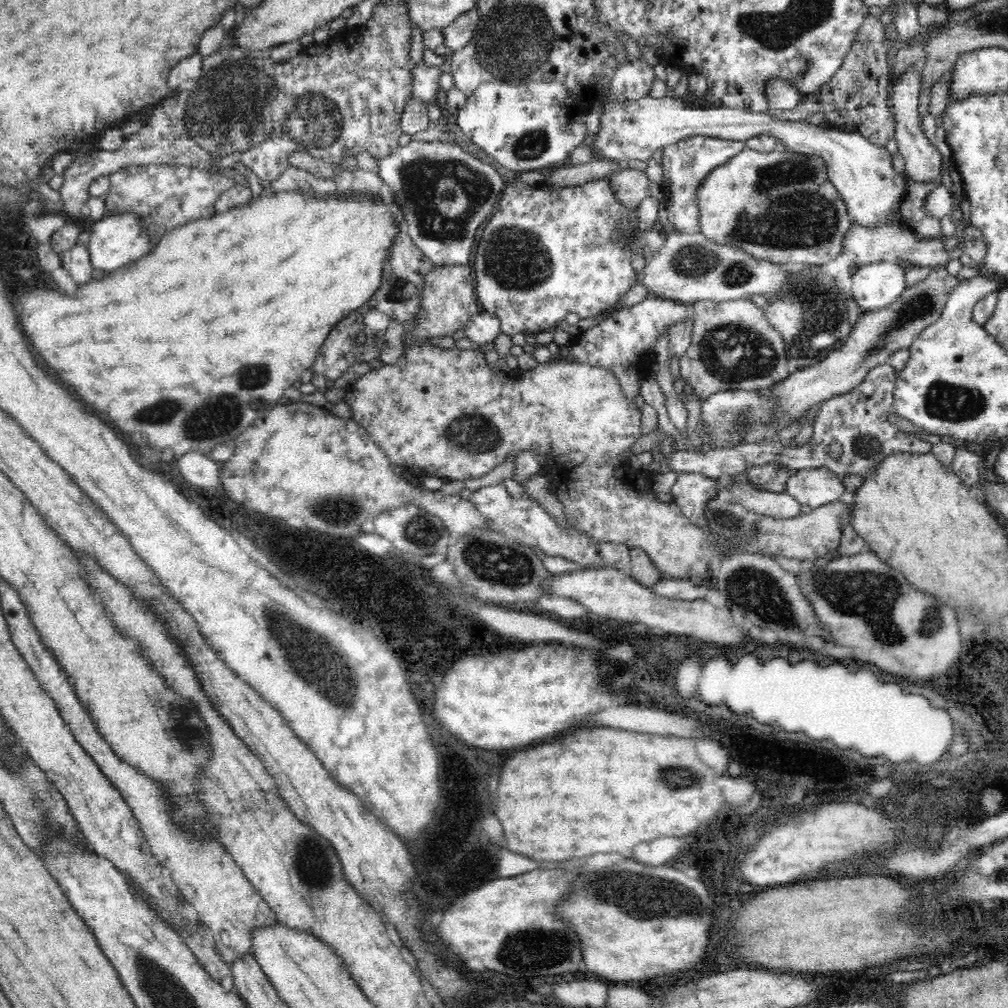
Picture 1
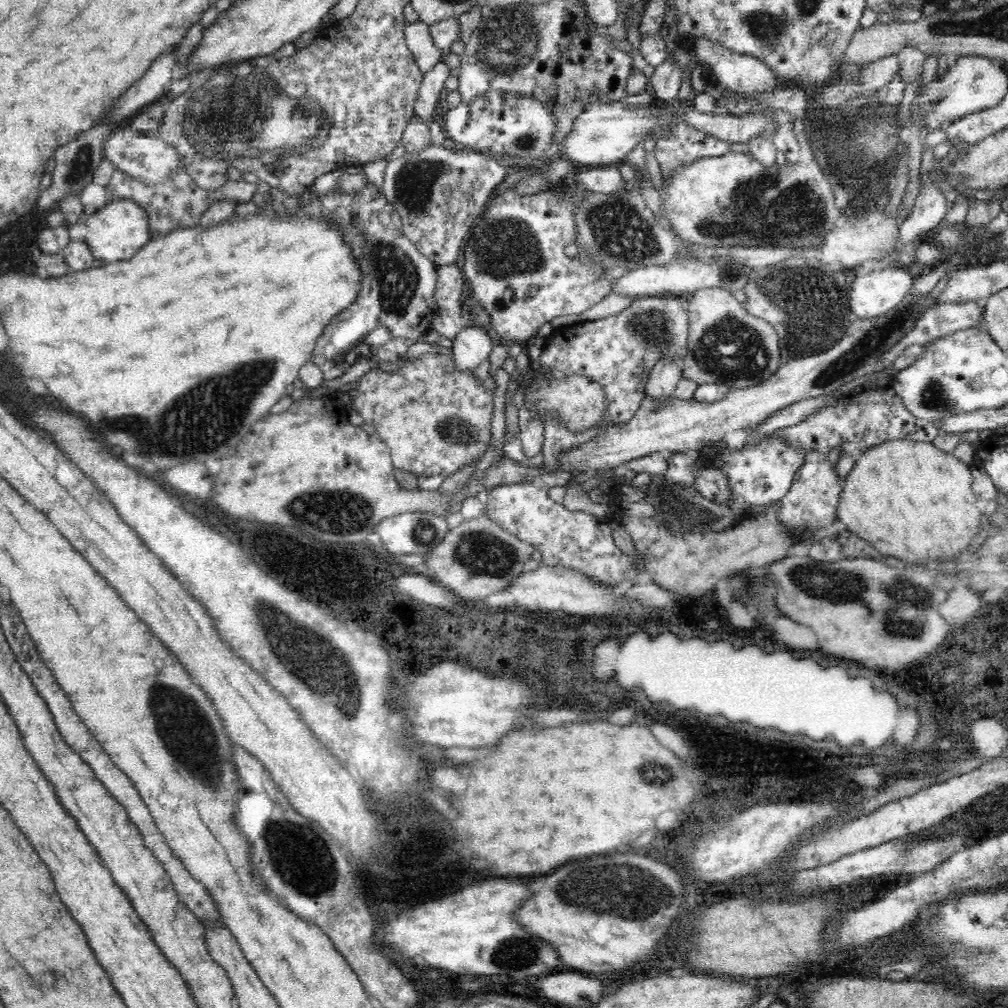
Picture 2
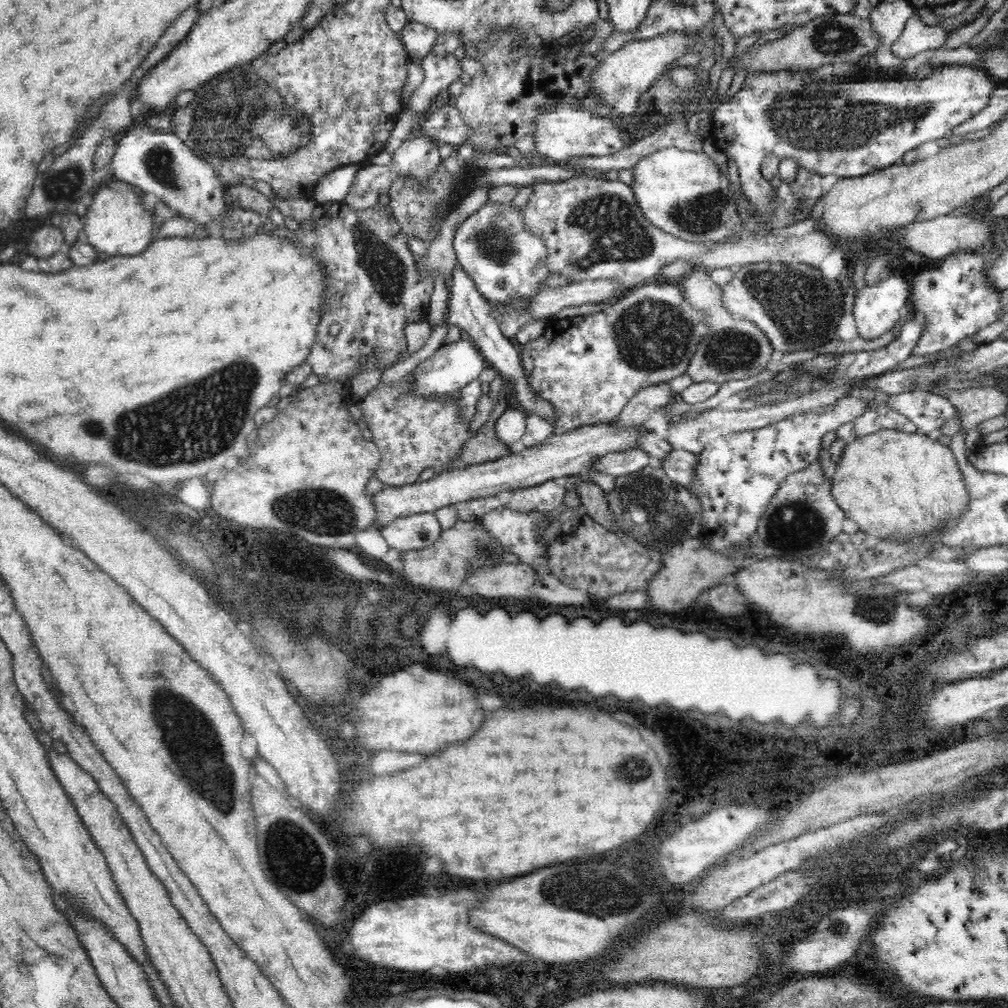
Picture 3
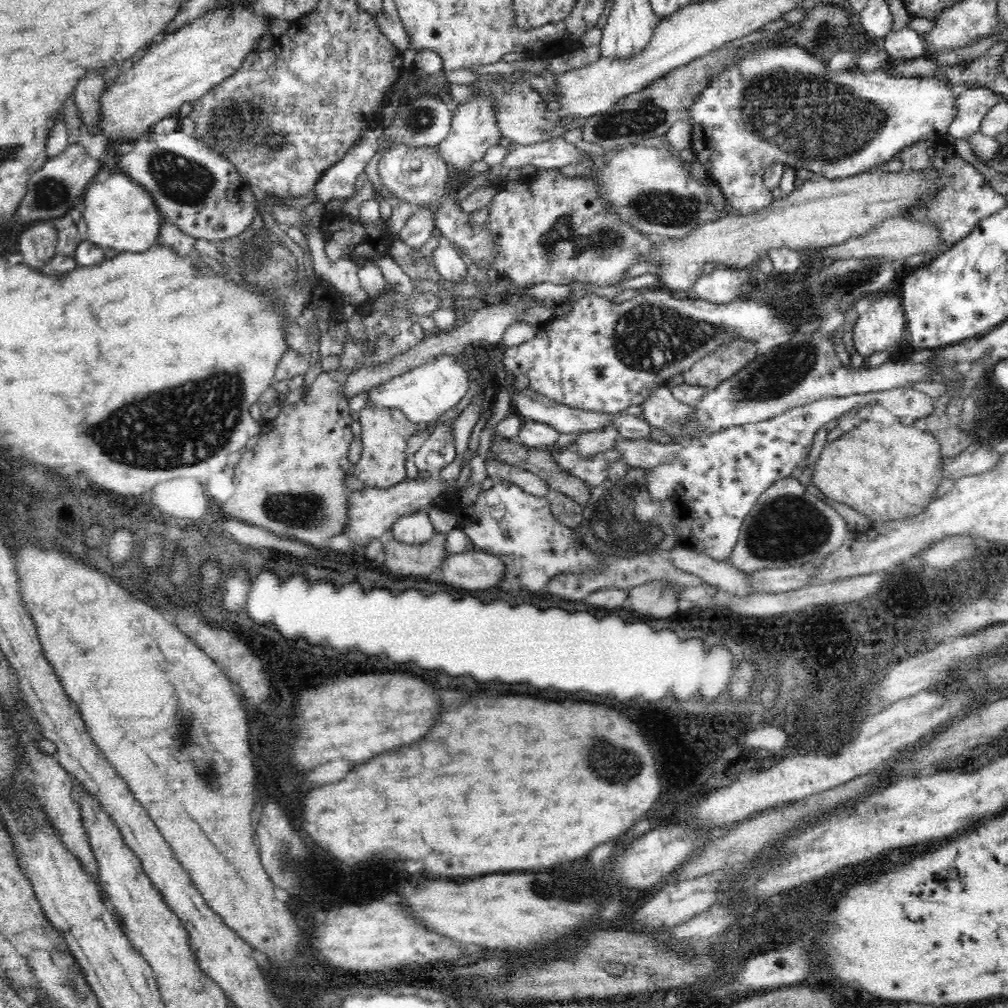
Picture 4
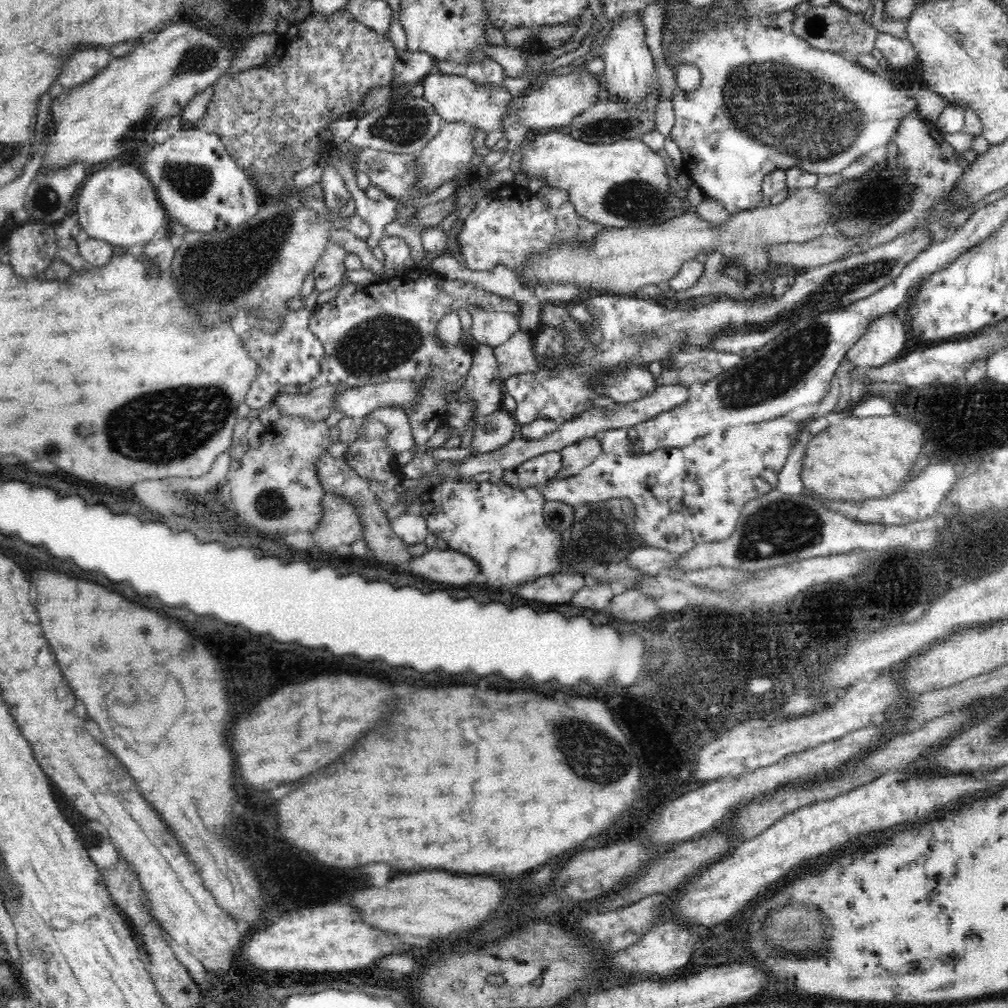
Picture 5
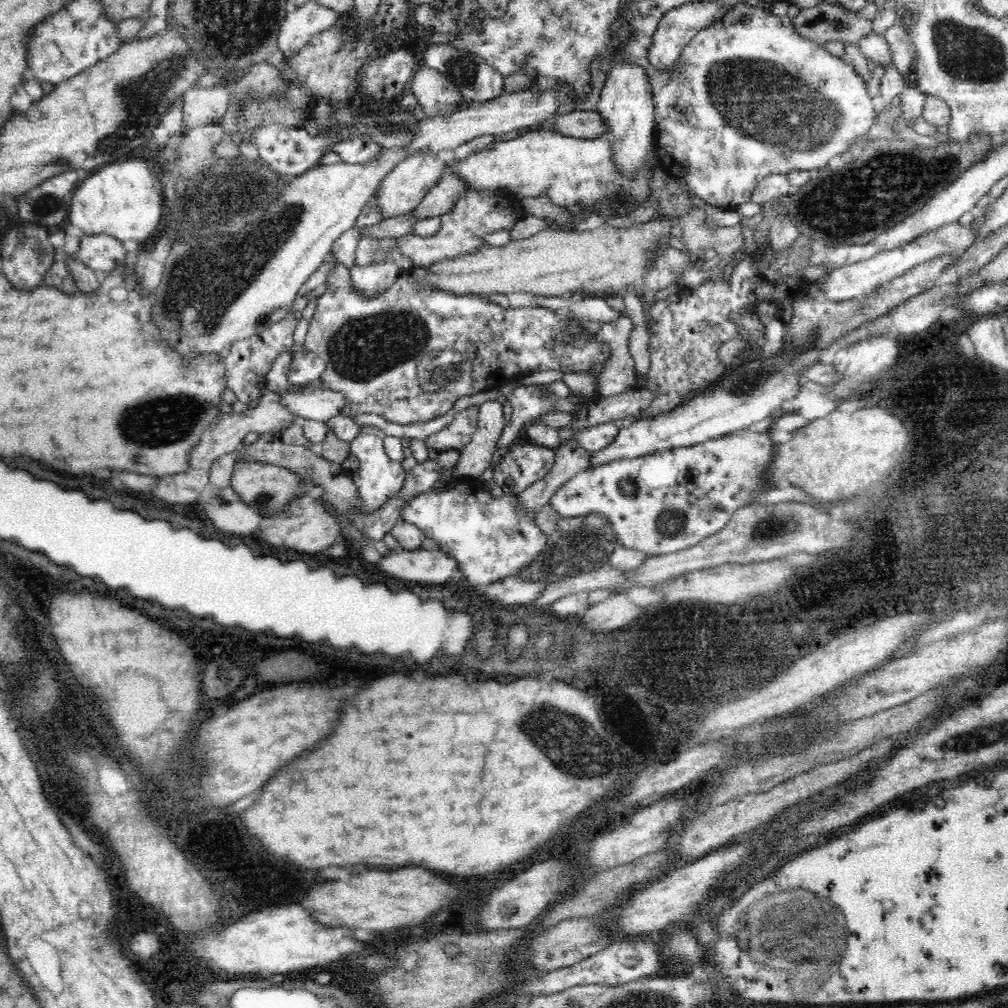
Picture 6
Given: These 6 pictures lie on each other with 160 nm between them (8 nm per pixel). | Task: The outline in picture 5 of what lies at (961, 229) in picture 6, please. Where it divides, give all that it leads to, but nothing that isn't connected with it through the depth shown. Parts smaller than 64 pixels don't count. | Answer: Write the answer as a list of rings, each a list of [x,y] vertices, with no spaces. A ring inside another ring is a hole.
[[[918,227],[864,253],[801,271],[796,276],[794,286],[779,299],[761,298],[763,277],[753,274],[745,280],[745,284],[746,290],[754,298],[740,301],[733,297],[719,297],[709,299],[709,303],[704,302],[699,309],[689,311],[665,306],[661,301],[644,301],[640,294],[629,298],[624,298],[623,295],[589,295],[582,303],[589,313],[584,317],[584,325],[591,330],[591,343],[579,354],[579,361],[573,369],[548,369],[540,359],[538,361],[541,371],[504,378],[504,392],[510,394],[516,402],[514,421],[520,427],[539,419],[557,423],[572,419],[592,406],[589,398],[598,398],[598,393],[588,381],[590,378],[598,380],[596,374],[616,370],[618,366],[626,366],[628,362],[645,366],[654,360],[672,359],[678,352],[678,347],[683,344],[732,352],[740,357],[750,356],[794,322],[802,318],[812,318],[816,314],[822,314],[824,310],[848,306],[893,282],[913,258],[932,244],[933,235],[932,229]],[[588,318],[594,318],[595,325]]]

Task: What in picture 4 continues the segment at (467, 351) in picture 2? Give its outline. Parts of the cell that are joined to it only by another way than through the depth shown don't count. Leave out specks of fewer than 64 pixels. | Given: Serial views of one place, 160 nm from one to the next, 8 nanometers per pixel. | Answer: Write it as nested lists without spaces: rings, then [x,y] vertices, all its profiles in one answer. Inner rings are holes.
[[[442,355],[432,362],[417,366],[370,388],[366,392],[366,406],[392,407],[403,411],[412,423],[428,424],[436,421],[452,406],[456,406],[466,396],[468,385],[466,367],[454,359],[453,355]]]

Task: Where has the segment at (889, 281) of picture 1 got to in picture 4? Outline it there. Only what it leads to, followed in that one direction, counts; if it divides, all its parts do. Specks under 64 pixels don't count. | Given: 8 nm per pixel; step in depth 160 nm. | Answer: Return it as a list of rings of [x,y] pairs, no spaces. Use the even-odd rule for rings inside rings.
[[[884,296],[855,321],[854,348],[863,360],[877,352],[890,352],[890,347],[900,344],[906,325],[900,298]]]

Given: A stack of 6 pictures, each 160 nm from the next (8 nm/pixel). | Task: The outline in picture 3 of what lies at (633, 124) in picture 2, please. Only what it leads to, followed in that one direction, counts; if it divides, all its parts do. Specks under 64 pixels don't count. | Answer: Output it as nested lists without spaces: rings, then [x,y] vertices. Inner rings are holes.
[[[570,105],[551,106],[546,112],[540,113],[534,118],[534,132],[530,136],[534,137],[535,150],[546,157],[552,158],[555,162],[568,161],[575,157],[606,157],[617,154],[624,147],[624,142],[620,138],[620,128],[614,123],[612,116],[596,116],[591,113],[591,110]]]

